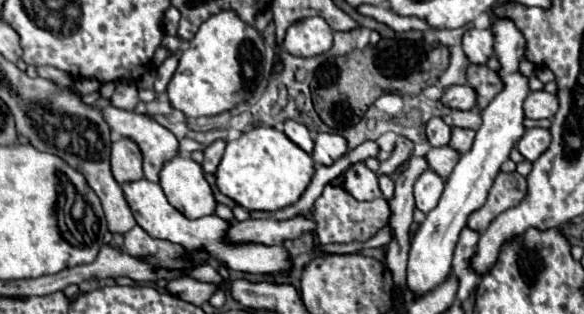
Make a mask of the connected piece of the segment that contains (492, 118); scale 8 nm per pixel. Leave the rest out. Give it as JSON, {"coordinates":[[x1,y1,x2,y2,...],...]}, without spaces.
{"coordinates":[[491,16,491,30,495,36,495,54,501,60,501,70,499,76,505,82,505,90,499,92,491,104,483,110,481,118,483,124,477,130,475,142,469,152,461,156,449,178,445,180,445,190,439,200,439,204,427,214,425,222,419,226,411,240,411,250,409,250,409,264,407,264,407,286,419,296,427,294,427,290,433,290,439,282,447,278,451,272,451,260,453,260,453,250,459,238,459,232,467,224,467,218,471,212,483,206,487,200,487,194,493,186,495,176,499,174,499,168,505,160,509,160,509,152,513,144,523,136,523,100,527,98,529,86,527,78,519,74,519,62,525,60,525,42,523,34,519,34,519,28,513,22,507,20,497,20]]}

